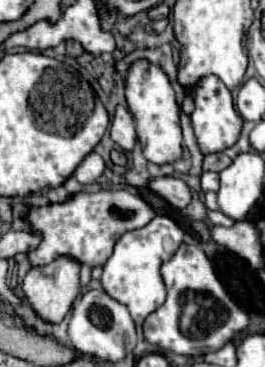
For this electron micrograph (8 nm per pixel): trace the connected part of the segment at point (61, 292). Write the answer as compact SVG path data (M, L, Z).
M60 256L46 266L34 266L22 280L24 296L32 308L48 322L60 322L72 308L74 298L80 294L80 262L68 256Z

